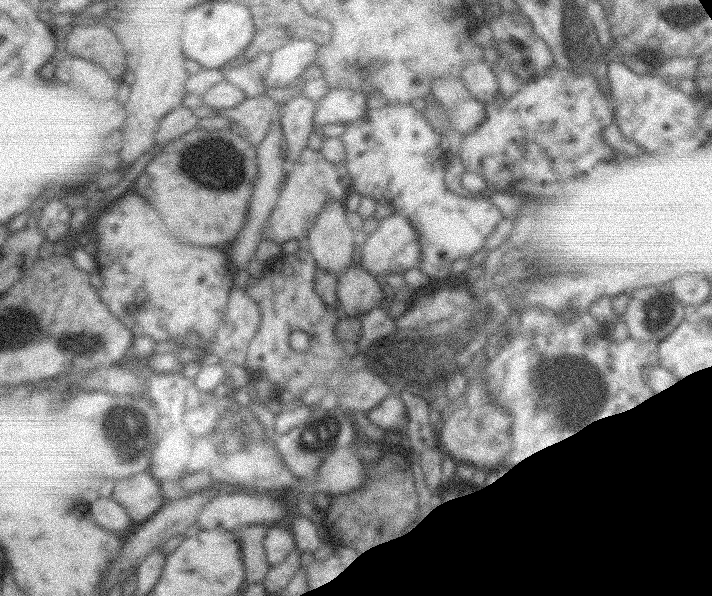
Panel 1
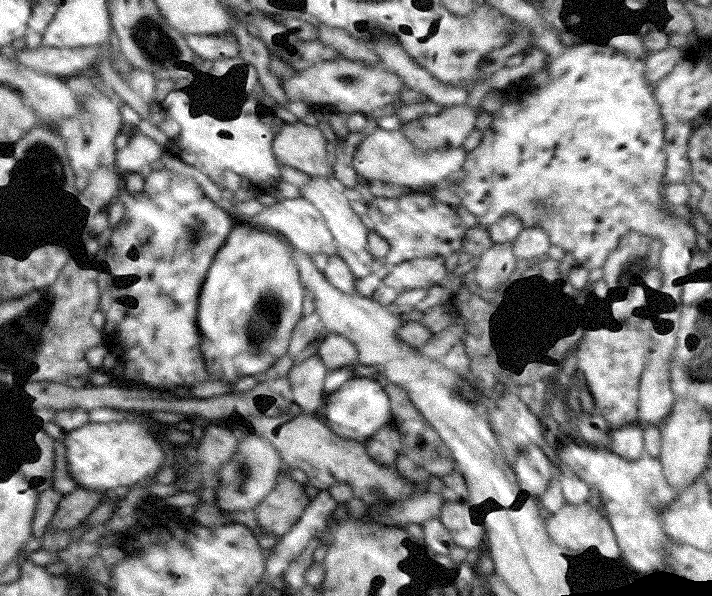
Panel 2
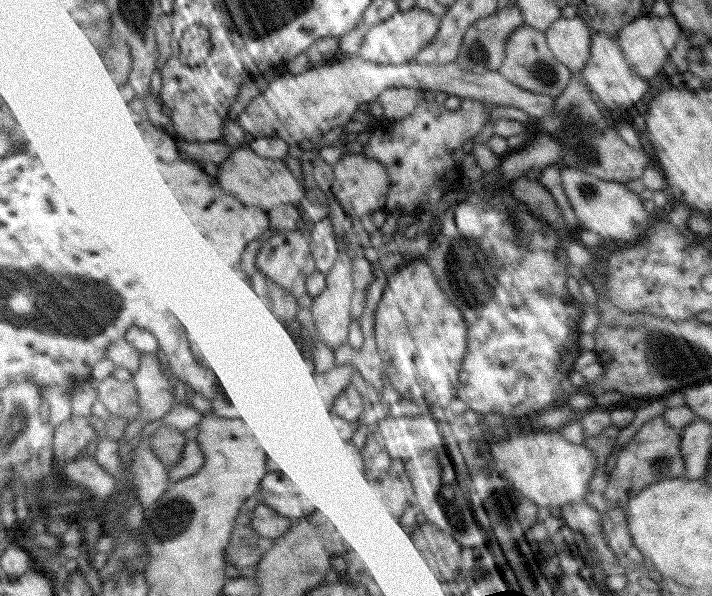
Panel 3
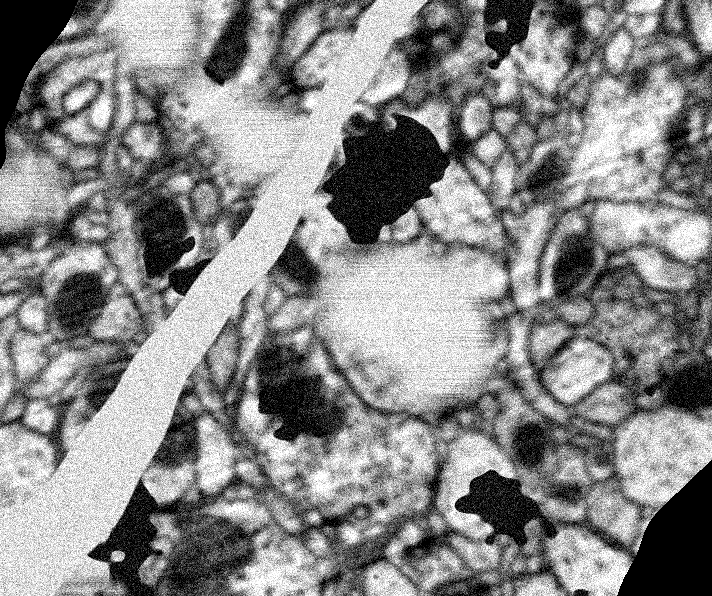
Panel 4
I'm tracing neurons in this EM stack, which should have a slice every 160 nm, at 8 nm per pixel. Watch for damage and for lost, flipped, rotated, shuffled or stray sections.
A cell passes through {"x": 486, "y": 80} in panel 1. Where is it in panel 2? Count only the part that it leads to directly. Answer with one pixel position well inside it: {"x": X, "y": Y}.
{"x": 529, "y": 244}

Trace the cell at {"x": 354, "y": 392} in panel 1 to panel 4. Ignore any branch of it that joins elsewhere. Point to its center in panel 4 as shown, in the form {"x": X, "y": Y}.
{"x": 205, "y": 196}

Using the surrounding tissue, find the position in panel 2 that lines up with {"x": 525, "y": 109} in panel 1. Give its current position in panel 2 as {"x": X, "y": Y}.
{"x": 563, "y": 175}

